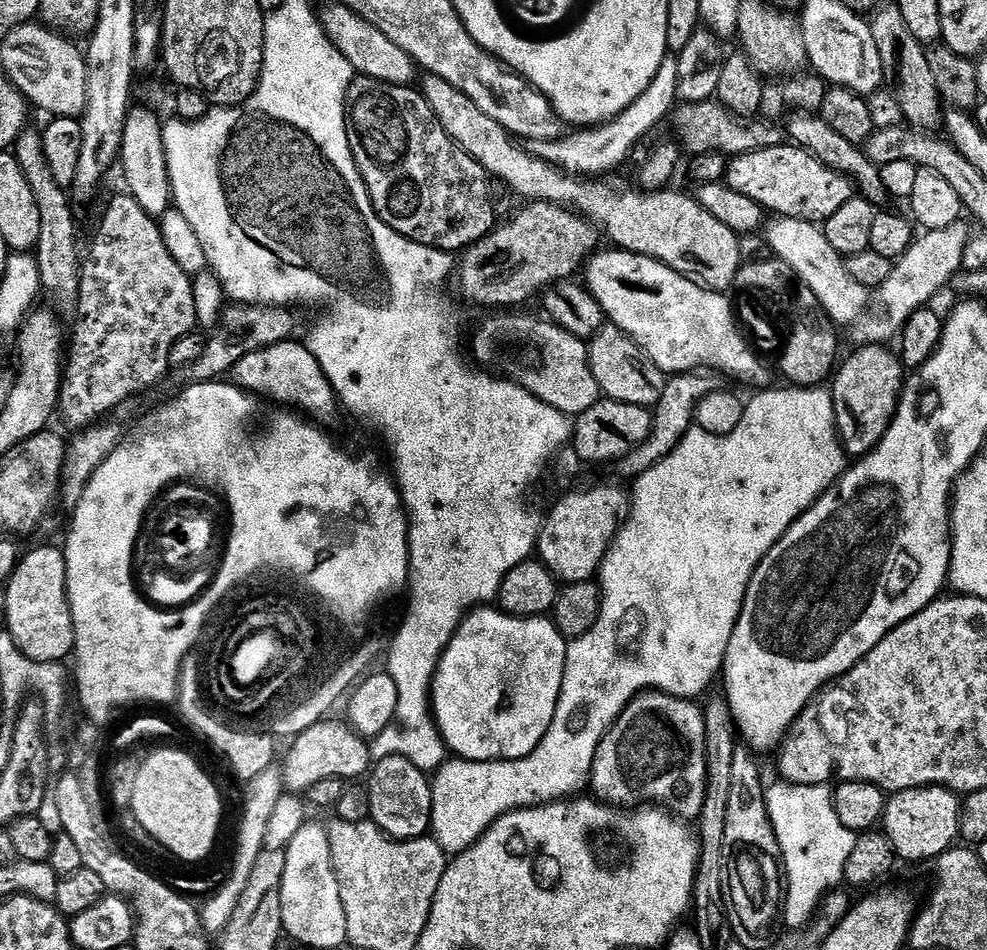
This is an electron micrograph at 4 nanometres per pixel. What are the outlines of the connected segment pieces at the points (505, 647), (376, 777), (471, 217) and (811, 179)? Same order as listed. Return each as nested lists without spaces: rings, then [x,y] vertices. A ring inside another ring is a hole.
[[[481,606],[470,612],[465,617],[459,631],[456,632],[456,636],[448,644],[448,649],[440,657],[440,665],[436,671],[430,695],[430,704],[434,709],[435,727],[441,737],[444,735],[445,742],[456,751],[453,753],[461,760],[517,760],[523,756],[529,756],[542,742],[542,738],[547,734],[554,722],[554,714],[562,690],[562,678],[566,666],[568,645],[569,641],[564,639],[564,635],[557,630],[551,619],[544,616],[529,616],[527,618],[508,616],[505,612],[499,611],[492,606]]]
[[[389,759],[375,761],[369,778],[366,787],[370,794],[372,822],[393,840],[421,839],[431,827],[431,815],[425,802],[426,793],[431,791],[429,777],[410,761]]]
[[[357,75],[348,91],[348,141],[368,196],[377,214],[398,234],[408,240],[438,248],[449,254],[459,253],[486,238],[497,227],[496,208],[488,189],[488,171],[466,154],[446,134],[434,110],[412,86],[394,86],[369,76]]]
[[[777,144],[774,152],[774,202],[788,202],[786,214],[804,214],[804,220],[820,226],[854,196],[849,177],[826,167],[799,145]]]

